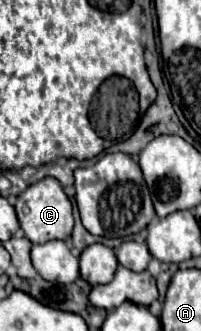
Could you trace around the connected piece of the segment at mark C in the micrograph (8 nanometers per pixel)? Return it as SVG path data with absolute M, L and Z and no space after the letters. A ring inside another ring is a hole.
M44 177L42 181L30 185L24 193L16 199L16 213L20 227L24 229L26 237L32 243L46 243L52 239L66 239L72 233L74 217L72 217L72 203L62 191L62 185L54 177Z

